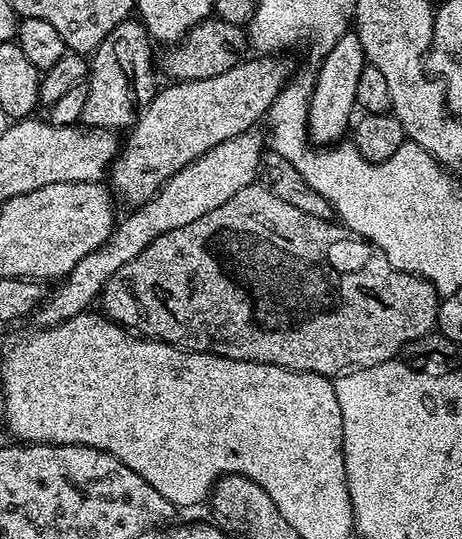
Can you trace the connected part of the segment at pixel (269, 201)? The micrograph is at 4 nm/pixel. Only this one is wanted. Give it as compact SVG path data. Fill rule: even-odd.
M260 182L238 190L238 194L234 194L234 198L230 198L230 202L222 202L222 206L218 206L218 210L210 210L210 214L202 214L202 218L198 218L198 222L190 222L190 226L182 226L178 230L170 230L166 234L154 238L154 242L150 242L146 246L146 250L142 250L142 254L138 254L138 258L126 262L126 266L119 268L108 279L108 284L102 293L102 304L104 300L105 308L103 308L103 311L106 313L108 319L116 321L117 324L147 339L161 340L167 344L172 344L175 348L186 348L190 352L209 352L215 356L225 356L231 360L253 360L259 364L273 364L274 366L289 368L295 372L313 372L319 376L327 376L329 378L335 378L345 370L374 367L378 366L379 363L386 363L388 360L397 359L401 355L402 349L410 342L414 342L414 338L422 338L436 328L436 319L438 318L441 299L440 293L437 292L434 285L426 278L398 270L392 265L390 258L386 258L386 254L382 254L382 250L378 250L378 246L374 246L369 240L365 240L357 232L352 232L339 222L329 222L322 218L314 218L314 214L305 214L303 210L298 210L298 206L290 206L290 202L282 202L282 198L278 198L278 194L274 194L271 188Z

